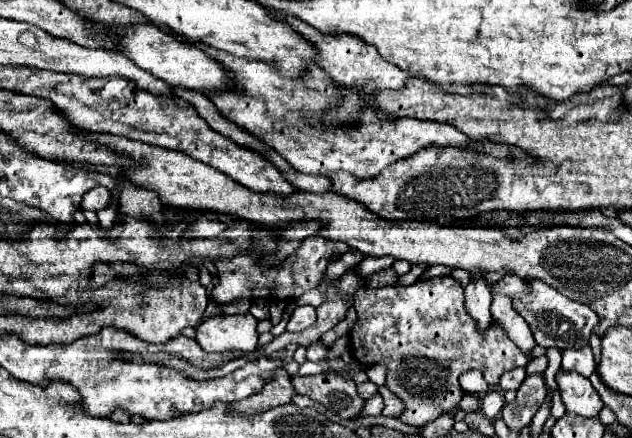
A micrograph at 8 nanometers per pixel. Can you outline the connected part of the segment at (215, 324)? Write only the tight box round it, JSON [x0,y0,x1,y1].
[195,314,257,352]

